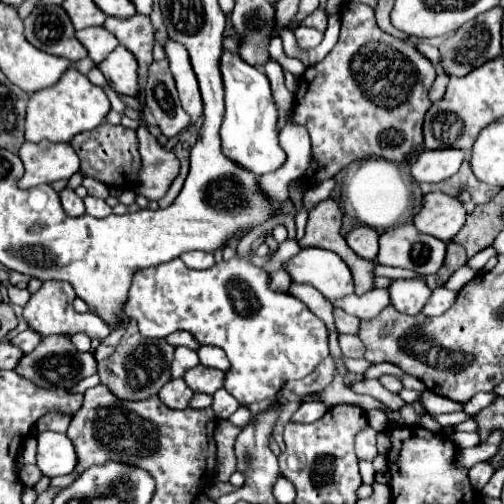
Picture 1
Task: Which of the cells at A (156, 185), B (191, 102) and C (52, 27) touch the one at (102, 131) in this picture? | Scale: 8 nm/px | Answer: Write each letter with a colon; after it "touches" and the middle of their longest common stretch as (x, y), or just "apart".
A: touches (140, 158)
B: apart
C: apart

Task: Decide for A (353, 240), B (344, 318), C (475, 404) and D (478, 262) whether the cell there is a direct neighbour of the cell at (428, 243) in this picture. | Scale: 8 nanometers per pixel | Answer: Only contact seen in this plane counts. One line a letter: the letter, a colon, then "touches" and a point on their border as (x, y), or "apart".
A: touches (378, 246)
B: apart
C: apart
D: apart

